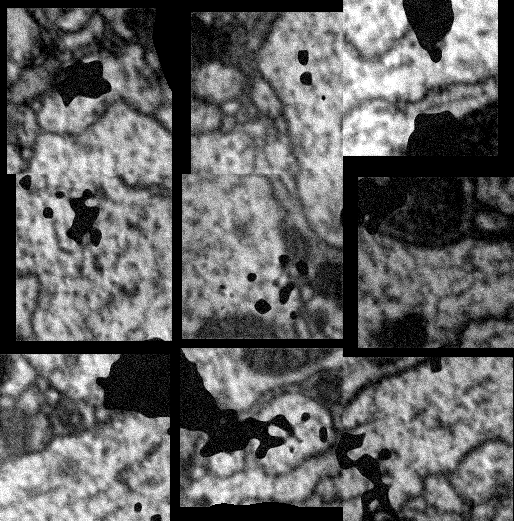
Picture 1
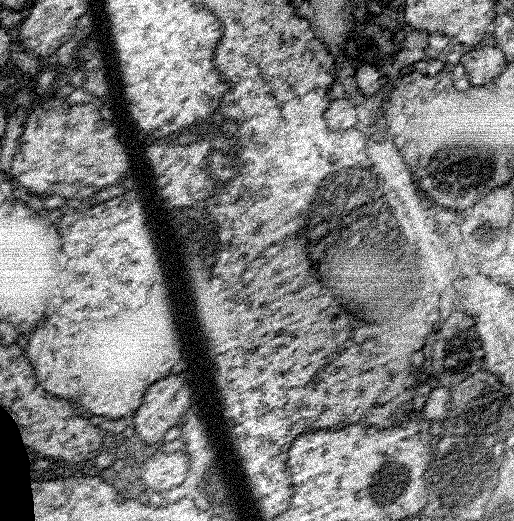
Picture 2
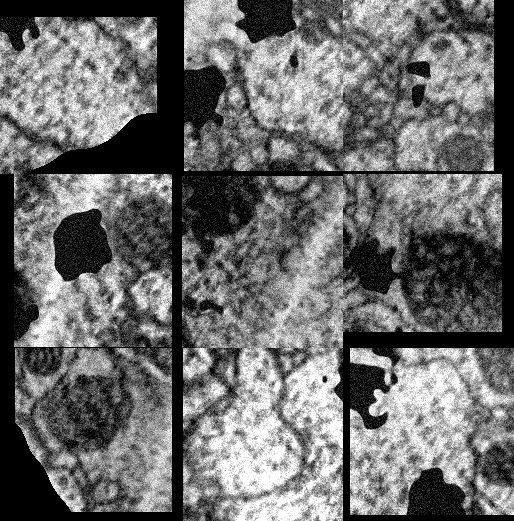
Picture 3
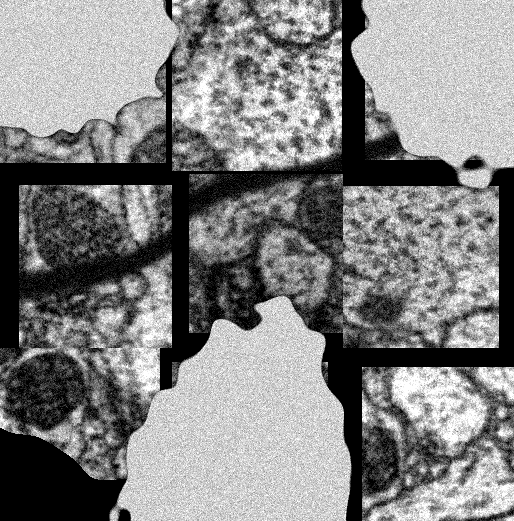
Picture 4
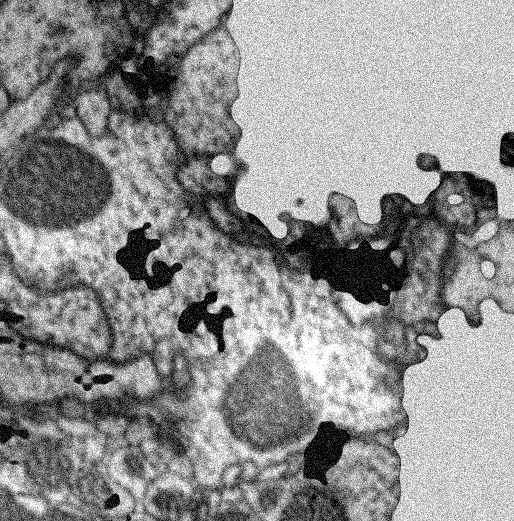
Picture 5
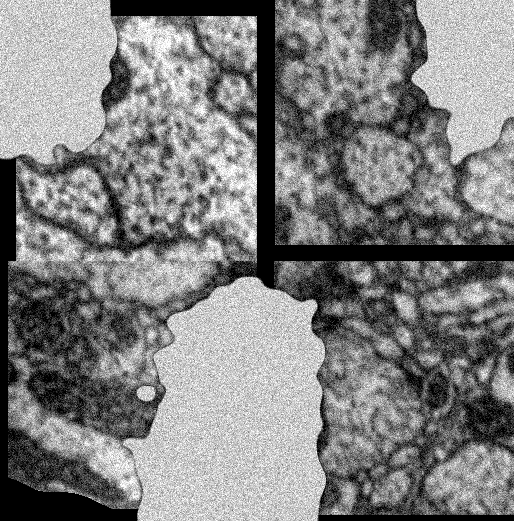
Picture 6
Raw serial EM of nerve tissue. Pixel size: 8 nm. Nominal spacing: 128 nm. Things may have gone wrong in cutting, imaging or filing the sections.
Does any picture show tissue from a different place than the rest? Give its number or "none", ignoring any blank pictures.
none

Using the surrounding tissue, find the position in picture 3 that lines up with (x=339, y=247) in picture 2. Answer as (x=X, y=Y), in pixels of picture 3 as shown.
(x=485, y=292)

